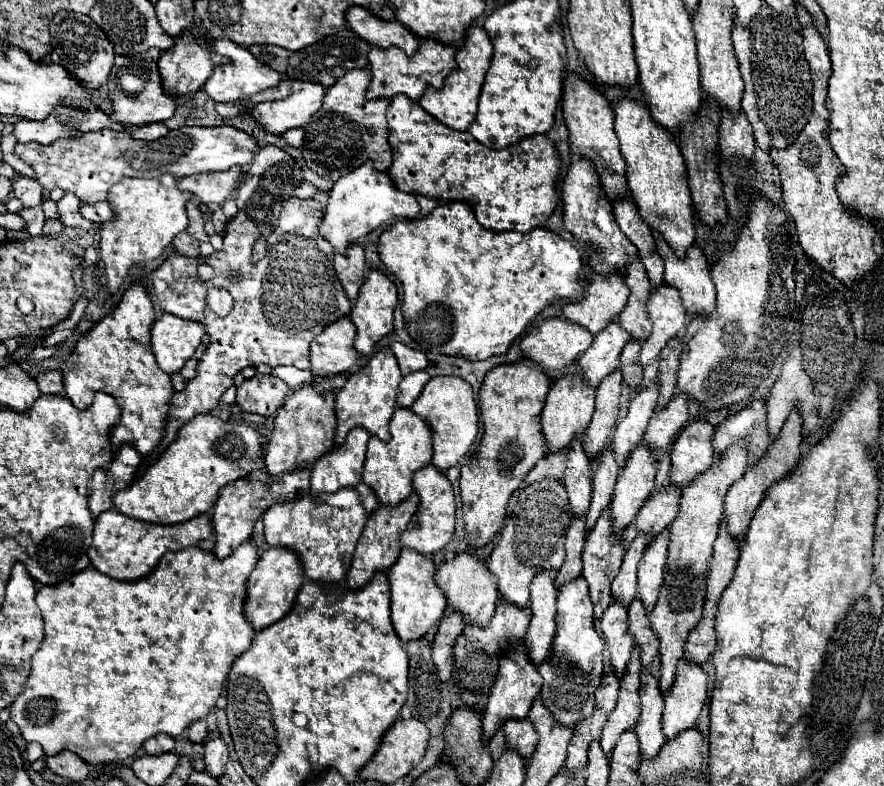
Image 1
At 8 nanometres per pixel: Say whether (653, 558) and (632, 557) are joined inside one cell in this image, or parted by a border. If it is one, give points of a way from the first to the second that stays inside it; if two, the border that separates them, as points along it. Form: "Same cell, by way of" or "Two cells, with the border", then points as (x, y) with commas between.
Two cells, with the border (637, 597), (638, 566), (640, 560), (642, 559), (642, 556), (644, 555), (644, 552), (646, 551), (646, 548), (648, 547), (649, 541)

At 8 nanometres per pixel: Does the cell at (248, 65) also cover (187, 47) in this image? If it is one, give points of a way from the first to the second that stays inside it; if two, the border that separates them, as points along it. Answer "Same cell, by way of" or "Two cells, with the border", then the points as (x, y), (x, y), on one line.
Two cells, with the border (191, 28), (192, 34), (194, 34), (201, 45), (204, 45), (212, 52), (224, 55), (228, 59), (227, 63), (214, 68), (213, 74), (206, 82)

